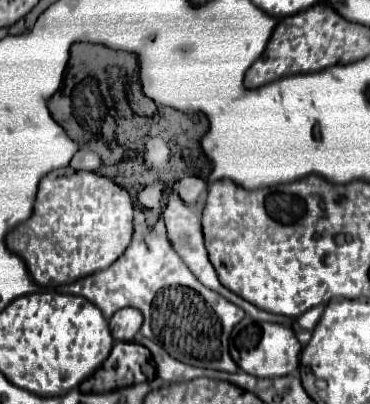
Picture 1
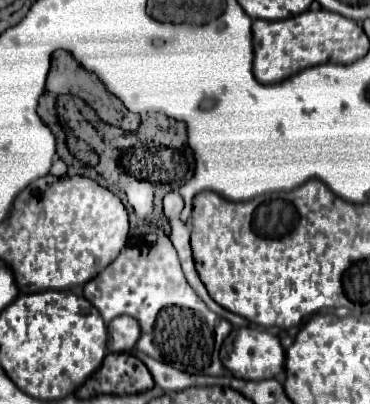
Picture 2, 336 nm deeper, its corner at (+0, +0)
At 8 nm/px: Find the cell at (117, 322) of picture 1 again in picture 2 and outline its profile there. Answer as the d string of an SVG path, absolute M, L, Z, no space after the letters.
M118 316L108 324L108 350L132 352L140 338L140 326L132 316Z

